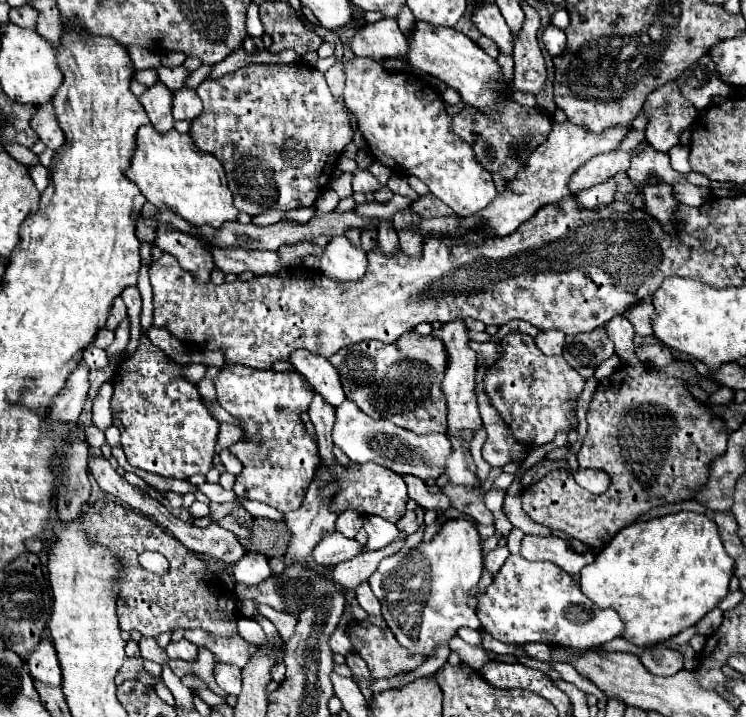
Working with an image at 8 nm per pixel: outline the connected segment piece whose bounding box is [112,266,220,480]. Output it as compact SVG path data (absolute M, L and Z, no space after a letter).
M148 266L140 268L138 290L144 302L140 314L140 342L136 352L120 362L120 368L116 368L112 378L112 412L118 414L124 426L120 440L122 448L132 466L152 474L180 480L194 474L206 474L212 468L220 424L200 402L196 386L182 376L180 366L160 348L152 346L146 336L146 330L152 326L152 286L148 280Z

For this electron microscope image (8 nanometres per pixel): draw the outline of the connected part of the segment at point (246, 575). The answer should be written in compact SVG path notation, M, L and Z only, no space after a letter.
M246 552L236 564L234 564L234 580L244 584L260 584L270 576L272 570L268 566L268 558L260 552Z

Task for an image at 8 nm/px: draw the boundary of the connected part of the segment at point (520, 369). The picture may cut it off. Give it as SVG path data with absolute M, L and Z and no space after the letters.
M506 334L502 348L502 358L484 376L484 392L490 398L490 406L496 408L512 438L522 446L536 448L552 442L556 432L568 428L568 416L576 414L576 398L586 380L562 356L544 356L528 334Z

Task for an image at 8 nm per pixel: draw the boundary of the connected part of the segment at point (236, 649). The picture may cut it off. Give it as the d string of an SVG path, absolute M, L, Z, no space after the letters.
M186 630L184 638L196 646L208 648L218 660L236 664L236 666L246 666L250 658L254 656L256 648L250 646L244 638L234 636L234 638L214 638L212 634L206 634L204 630Z

